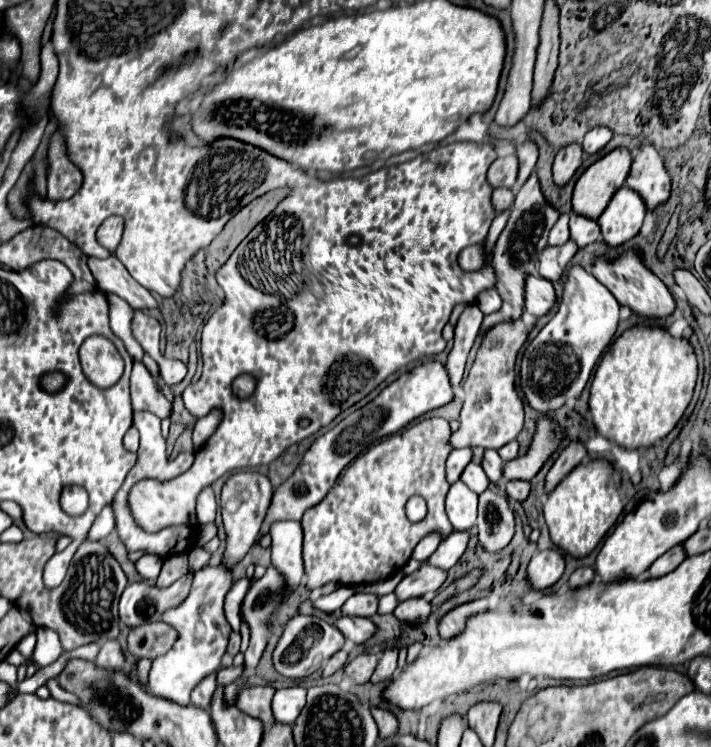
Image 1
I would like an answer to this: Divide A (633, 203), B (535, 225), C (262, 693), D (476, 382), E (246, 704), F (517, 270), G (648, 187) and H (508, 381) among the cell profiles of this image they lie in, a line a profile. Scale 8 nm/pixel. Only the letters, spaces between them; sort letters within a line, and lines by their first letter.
A
B F
C E
D H
G

